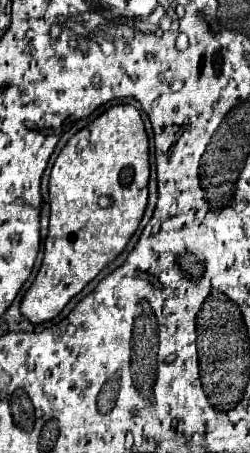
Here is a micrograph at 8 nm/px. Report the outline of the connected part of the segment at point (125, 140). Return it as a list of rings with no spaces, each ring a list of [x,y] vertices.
[[[114,105],[96,121],[76,133],[58,155],[50,175],[50,229],[44,247],[42,267],[34,283],[26,291],[20,311],[32,323],[54,319],[66,303],[78,295],[110,261],[114,261],[128,245],[140,225],[148,203],[150,177],[150,145],[140,111],[132,105]]]

